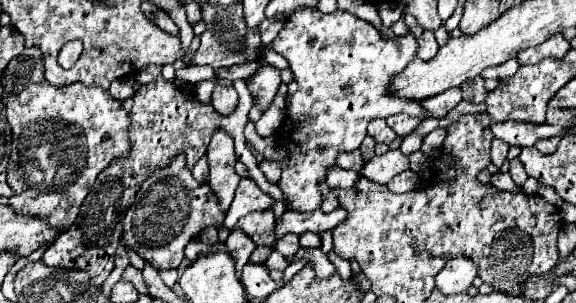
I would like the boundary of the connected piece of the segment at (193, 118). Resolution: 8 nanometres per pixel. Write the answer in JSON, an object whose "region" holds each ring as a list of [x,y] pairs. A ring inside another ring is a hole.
{"region":[[[157,77],[153,83],[141,85],[139,91],[135,91],[135,95],[133,95],[133,107],[129,111],[129,117],[131,117],[129,157],[117,157],[117,161],[113,161],[113,165],[109,165],[107,169],[101,171],[93,189],[81,203],[81,213],[77,215],[77,221],[71,225],[71,229],[63,231],[61,237],[57,237],[57,241],[53,241],[53,245],[49,245],[49,249],[43,253],[41,261],[45,265],[53,265],[53,267],[61,265],[65,269],[87,271],[91,285],[101,287],[113,271],[115,249],[117,249],[121,233],[123,233],[123,217],[125,217],[125,211],[129,209],[129,205],[133,203],[133,197],[135,197],[139,185],[157,167],[169,165],[169,161],[179,151],[185,153],[187,167],[193,169],[193,165],[199,161],[199,157],[205,155],[211,133],[219,127],[223,127],[235,139],[237,159],[243,161],[243,165],[247,167],[247,171],[255,179],[255,183],[261,185],[261,189],[265,193],[283,201],[281,189],[277,185],[265,181],[265,175],[257,167],[253,153],[245,145],[243,127],[249,120],[249,109],[251,109],[251,93],[247,91],[246,81],[237,79],[233,82],[233,86],[239,96],[237,109],[231,115],[221,117],[207,103],[201,103],[191,91],[183,91],[183,89],[175,87],[173,81]]]}

